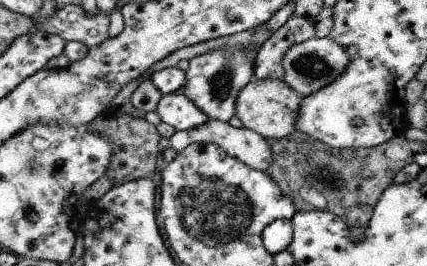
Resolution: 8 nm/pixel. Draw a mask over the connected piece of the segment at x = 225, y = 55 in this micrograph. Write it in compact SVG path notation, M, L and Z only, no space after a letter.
M226 46L214 48L206 54L194 56L187 60L188 68L184 71L184 84L181 93L188 99L206 118L227 122L234 116L235 100L242 86L246 86L253 76L253 63L257 53L253 46Z

